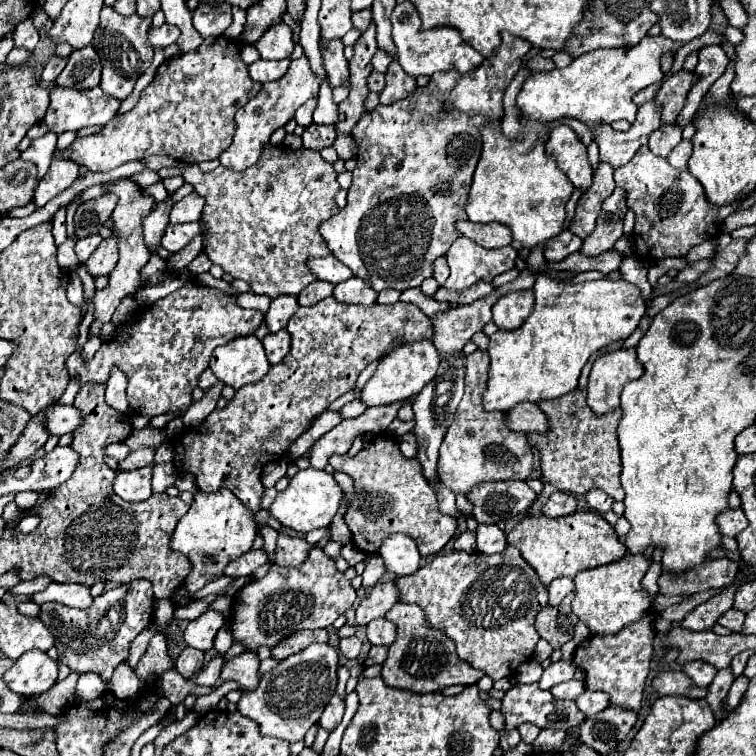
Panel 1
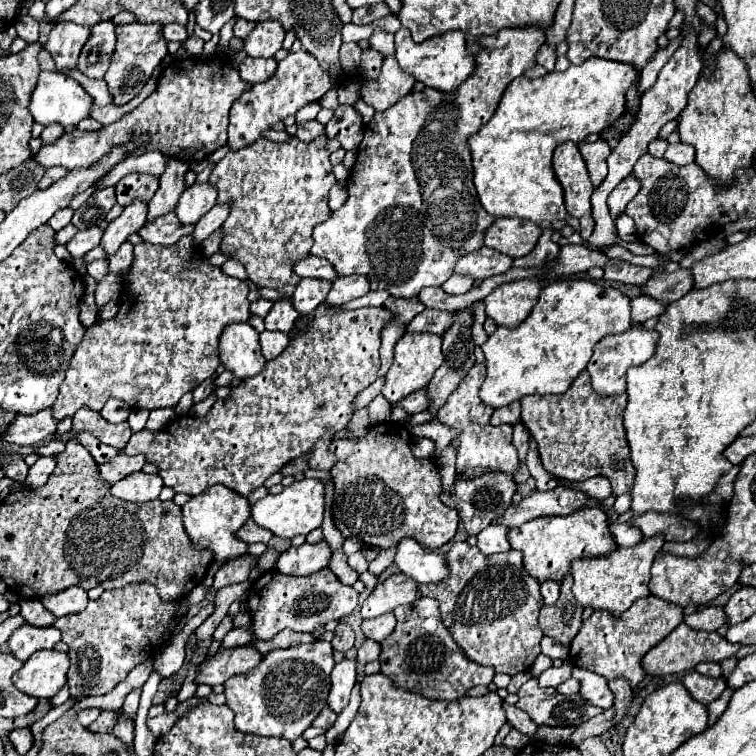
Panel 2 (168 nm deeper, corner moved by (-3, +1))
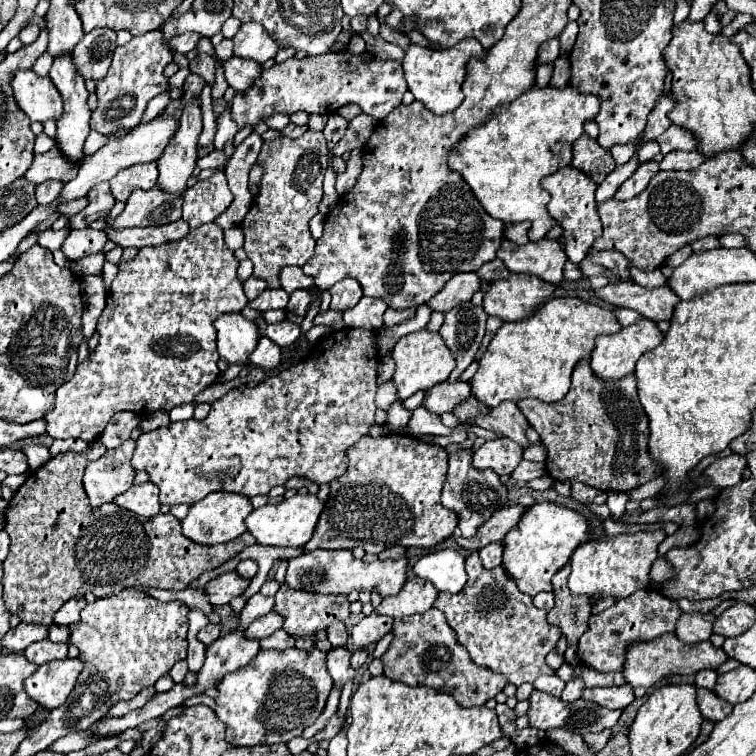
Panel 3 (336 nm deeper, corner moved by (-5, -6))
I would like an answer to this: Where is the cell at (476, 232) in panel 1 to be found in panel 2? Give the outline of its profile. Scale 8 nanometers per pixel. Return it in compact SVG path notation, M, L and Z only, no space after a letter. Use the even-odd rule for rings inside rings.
M499 218L485 230L483 242L487 248L493 248L511 258L519 258L533 250L539 236L541 228L531 224L531 220Z

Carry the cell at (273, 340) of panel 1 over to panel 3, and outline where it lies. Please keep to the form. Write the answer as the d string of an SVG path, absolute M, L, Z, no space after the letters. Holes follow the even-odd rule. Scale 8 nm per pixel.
M261 337L257 349L249 355L249 363L265 369L275 369L281 363L281 349L271 339Z

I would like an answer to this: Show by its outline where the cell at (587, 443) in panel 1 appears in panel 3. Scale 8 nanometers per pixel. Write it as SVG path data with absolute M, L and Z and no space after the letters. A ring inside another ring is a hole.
M581 359L573 369L573 383L565 399L557 403L521 399L517 405L541 435L549 451L545 469L555 481L577 479L601 491L629 493L663 473L661 463L651 459L647 451L649 419L637 397L635 373L617 381L603 381L591 371L589 359Z

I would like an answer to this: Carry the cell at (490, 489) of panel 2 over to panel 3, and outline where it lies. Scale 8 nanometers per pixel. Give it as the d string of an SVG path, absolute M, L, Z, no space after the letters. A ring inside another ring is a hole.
M459 449L459 451L449 453L449 469L447 469L445 485L443 485L443 495L441 495L443 507L457 513L459 529L461 529L463 537L473 535L473 531L477 531L477 527L485 519L489 519L489 515L493 515L493 511L503 509L507 503L507 489L499 481L497 473L493 473L489 469L483 469L483 471L475 469L471 465L471 457L473 457L473 453L469 449Z

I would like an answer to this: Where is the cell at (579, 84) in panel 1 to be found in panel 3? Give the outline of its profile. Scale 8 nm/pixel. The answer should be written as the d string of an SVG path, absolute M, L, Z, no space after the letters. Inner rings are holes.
M575 87L529 89L523 95L519 95L515 101L511 101L511 105L497 107L491 119L477 125L459 143L455 143L453 151L449 153L447 165L451 171L457 171L469 183L471 191L475 193L475 197L479 199L479 203L491 217L503 223L531 221L533 227L529 231L529 237L531 241L539 241L555 225L555 221L549 219L549 213L547 213L549 193L541 189L539 181L571 163L573 141L581 137L583 123L589 119L595 119L599 105L601 101L595 95L581 95Z

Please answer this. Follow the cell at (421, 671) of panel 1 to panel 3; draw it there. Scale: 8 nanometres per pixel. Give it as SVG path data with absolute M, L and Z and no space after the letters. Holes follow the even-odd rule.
M435 607L419 615L395 619L393 633L395 639L389 645L387 653L381 657L385 665L385 675L393 681L401 681L405 685L435 687L443 693L453 695L455 701L463 707L485 705L507 685L505 675L495 673L487 667L479 667L471 661L467 649L457 641L455 631L447 625L445 615Z

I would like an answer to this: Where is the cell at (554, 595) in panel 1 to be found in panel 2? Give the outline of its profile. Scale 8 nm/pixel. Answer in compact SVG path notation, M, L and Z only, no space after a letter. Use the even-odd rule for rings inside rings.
M553 580L541 584L541 594L543 594L545 604L555 604L555 602L557 602L557 598L559 598L559 588L561 588L561 584L559 584L559 582L553 582Z

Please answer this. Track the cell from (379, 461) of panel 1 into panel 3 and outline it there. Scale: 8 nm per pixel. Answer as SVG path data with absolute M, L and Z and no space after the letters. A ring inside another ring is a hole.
M365 435L359 443L355 443L349 449L349 469L347 469L347 473L331 483L331 493L329 493L329 497L325 501L325 507L323 507L321 517L317 521L315 533L309 539L309 543L305 543L303 553L315 551L315 549L353 549L353 547L363 547L365 553L381 553L385 547L391 547L391 545L401 545L401 547L435 547L439 541L445 541L457 527L457 515L453 511L445 509L441 505L441 501L439 501L445 475L447 475L447 451L443 447L431 445L431 443L423 443L423 441L419 441L419 439L411 437L411 435L381 435L381 437Z

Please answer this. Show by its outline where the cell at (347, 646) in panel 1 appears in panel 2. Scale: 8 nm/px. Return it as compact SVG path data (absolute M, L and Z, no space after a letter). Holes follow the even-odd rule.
M339 622L337 630L335 630L335 638L333 638L331 644L333 644L333 650L339 650L343 654L349 652L353 648L353 644L355 644L355 634L353 634L351 626L345 624L345 622Z

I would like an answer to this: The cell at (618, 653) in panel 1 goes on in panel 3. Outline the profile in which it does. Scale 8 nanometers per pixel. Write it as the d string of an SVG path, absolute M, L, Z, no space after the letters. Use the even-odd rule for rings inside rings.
M639 589L627 599L619 599L613 607L589 617L589 629L579 637L579 661L601 673L621 671L629 643L651 641L653 637L673 631L679 615L681 609L673 599L665 597L657 589Z

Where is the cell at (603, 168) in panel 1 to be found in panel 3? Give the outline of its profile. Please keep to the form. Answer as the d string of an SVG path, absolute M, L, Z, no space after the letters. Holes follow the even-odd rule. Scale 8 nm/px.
M581 135L577 143L573 143L571 167L583 171L595 183L601 183L615 169L615 161L597 141L593 141L589 135Z

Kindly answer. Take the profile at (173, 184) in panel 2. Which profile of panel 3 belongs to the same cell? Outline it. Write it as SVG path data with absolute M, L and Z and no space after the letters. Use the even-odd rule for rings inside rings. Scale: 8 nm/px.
M189 73L189 77L185 79L185 85L183 85L183 115L179 121L179 131L169 141L169 145L165 147L163 155L157 161L157 167L159 167L157 185L161 185L161 189L165 189L169 193L183 193L187 189L187 179L191 177L195 163L197 163L197 139L201 135L201 105L195 99L201 95L203 87L205 87L203 77Z

